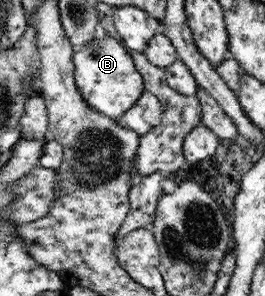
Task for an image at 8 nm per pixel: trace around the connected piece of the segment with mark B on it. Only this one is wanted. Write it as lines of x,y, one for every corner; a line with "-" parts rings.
103,36
103,38
93,37
86,44
77,45
74,50
72,61
76,84
84,94
85,101
88,101
89,106
97,112
118,120
144,95
144,77
136,68
135,60
131,60
127,45
123,46
119,40
111,36

